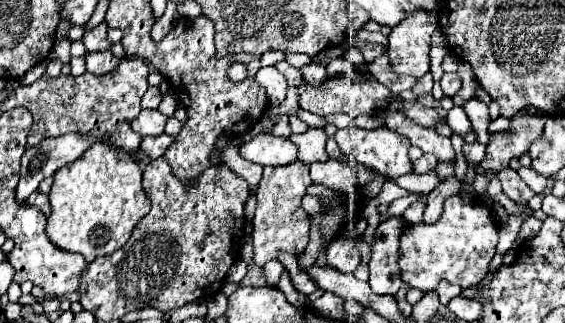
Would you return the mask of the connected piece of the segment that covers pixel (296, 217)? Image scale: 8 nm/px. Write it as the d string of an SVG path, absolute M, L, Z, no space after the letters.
M293 161L291 165L283 165L283 167L265 167L263 169L263 179L255 189L257 211L255 211L255 219L253 219L253 247L255 247L255 263L259 267L263 267L267 261L275 259L275 255L281 249L295 253L295 251L303 251L307 247L311 223L309 223L309 215L301 207L301 199L305 197L309 185L313 185L313 181L309 177L309 165L305 165L301 161Z

